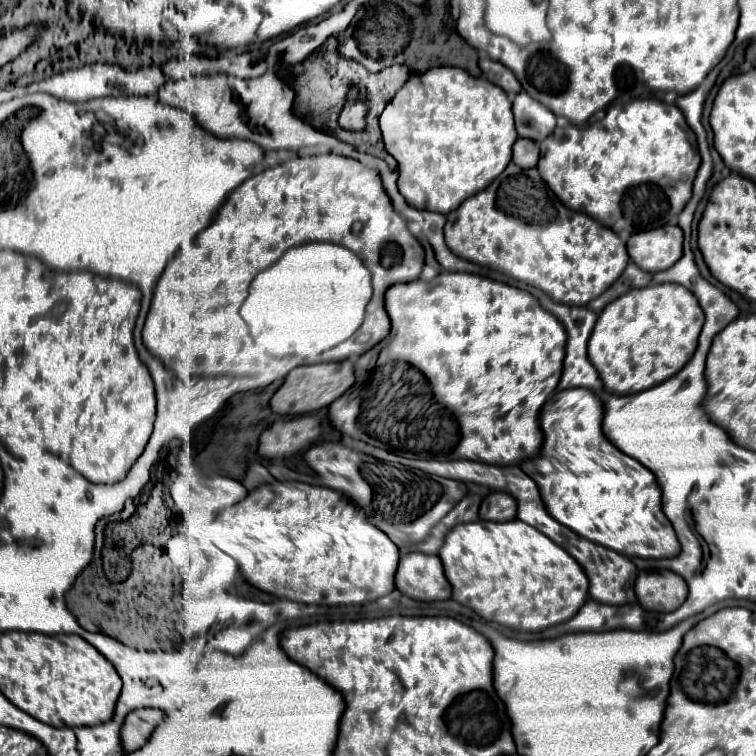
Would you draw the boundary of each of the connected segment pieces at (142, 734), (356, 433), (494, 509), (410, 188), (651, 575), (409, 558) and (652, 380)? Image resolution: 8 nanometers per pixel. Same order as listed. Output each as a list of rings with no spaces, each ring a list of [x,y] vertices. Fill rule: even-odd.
[[[133,710],[127,714],[121,728],[121,748],[123,754],[139,750],[155,730],[155,726],[163,720],[161,710]]]
[[[441,272],[425,284],[421,280],[415,280],[415,284],[395,284],[385,292],[385,310],[391,318],[389,336],[359,356],[359,360],[355,362],[357,382],[343,394],[343,398],[339,398],[339,402],[335,400],[329,404],[329,422],[337,432],[341,432],[343,436],[351,436],[355,440],[367,442],[371,446],[401,454],[405,458],[429,458],[429,460],[465,458],[465,460],[497,464],[497,466],[513,466],[527,458],[533,458],[539,452],[543,442],[543,434],[539,428],[539,410],[561,378],[563,358],[565,358],[563,352],[567,342],[565,330],[561,322],[553,318],[553,314],[543,310],[539,302],[525,290],[517,290],[503,282],[495,282],[491,278],[465,274],[465,272]]]
[[[491,492],[481,500],[479,506],[479,518],[481,520],[491,520],[491,522],[509,522],[517,514],[517,504],[509,494],[501,492]]]
[[[441,66],[423,74],[413,74],[405,86],[393,96],[379,118],[385,150],[399,164],[399,192],[407,204],[447,214],[455,210],[465,198],[483,190],[497,178],[511,162],[511,146],[517,140],[513,130],[511,100],[499,86],[485,78],[475,78],[461,68]]]
[[[669,570],[639,572],[635,580],[637,602],[647,612],[673,612],[687,598],[687,584]]]
[[[421,552],[403,554],[395,574],[395,584],[401,594],[421,602],[451,598],[451,586],[443,574],[439,556]]]
[[[655,284],[629,290],[609,302],[597,318],[587,342],[587,356],[607,390],[635,394],[677,374],[693,356],[705,322],[697,298],[681,284]]]

